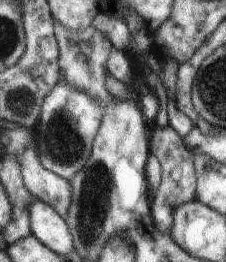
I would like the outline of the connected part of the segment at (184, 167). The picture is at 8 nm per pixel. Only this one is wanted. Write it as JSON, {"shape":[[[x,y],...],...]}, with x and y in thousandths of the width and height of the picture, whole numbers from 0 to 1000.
{"shape":[[[695,481],[668,511],[668,542],[659,542],[659,580],[704,611],[712,626],[712,702],[677,748],[668,771],[668,817],[695,847],[695,870],[748,878],[757,870],[757,840],[765,840],[765,802],[836,763],[863,756],[872,740],[872,656],[863,656],[863,588],[845,573],[819,565],[810,550],[810,519],[757,481]]]}

